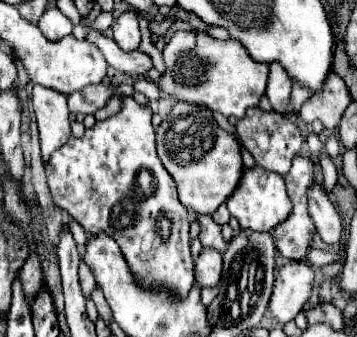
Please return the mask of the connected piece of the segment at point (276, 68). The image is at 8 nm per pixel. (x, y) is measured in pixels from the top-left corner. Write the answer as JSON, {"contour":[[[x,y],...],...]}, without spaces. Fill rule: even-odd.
{"contour":[[[270,64],[270,76],[268,76],[268,90],[266,96],[272,104],[272,108],[280,114],[294,114],[292,102],[290,102],[290,88],[292,88],[292,78],[280,64]]]}

